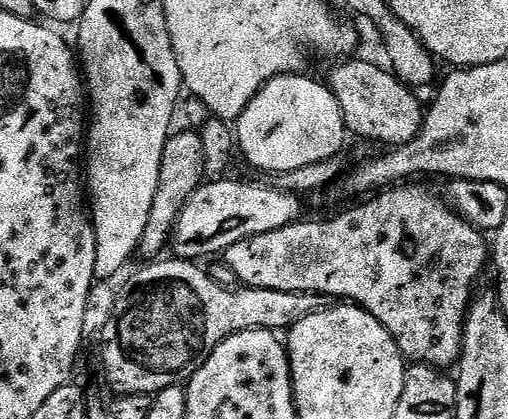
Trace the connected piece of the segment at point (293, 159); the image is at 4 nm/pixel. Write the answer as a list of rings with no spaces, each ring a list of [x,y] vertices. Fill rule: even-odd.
[[[302,72],[282,73],[279,77],[269,79],[257,91],[257,95],[245,107],[245,111],[237,122],[237,149],[255,169],[263,173],[288,173],[301,171],[301,167],[309,167],[309,163],[321,163],[321,159],[338,156],[343,144],[349,138],[347,124],[341,115],[341,103],[333,95],[330,84],[314,81],[311,77],[302,77]]]

